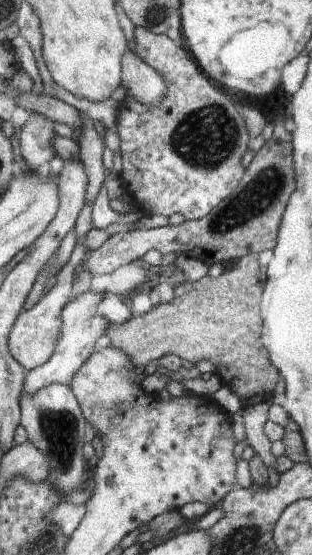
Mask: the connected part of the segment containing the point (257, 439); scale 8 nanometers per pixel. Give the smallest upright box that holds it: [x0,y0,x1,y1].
[242,402,277,469]

